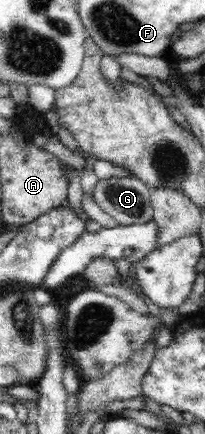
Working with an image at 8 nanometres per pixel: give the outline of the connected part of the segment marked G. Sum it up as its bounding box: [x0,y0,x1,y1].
[91,176,154,225]

